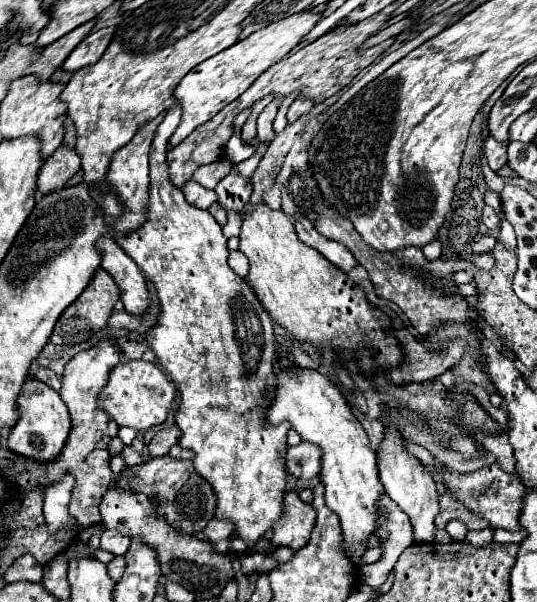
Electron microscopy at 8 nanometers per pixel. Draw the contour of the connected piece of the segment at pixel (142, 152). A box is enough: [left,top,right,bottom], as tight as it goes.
[107,115,161,235]

